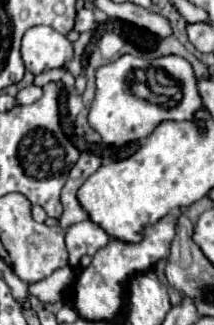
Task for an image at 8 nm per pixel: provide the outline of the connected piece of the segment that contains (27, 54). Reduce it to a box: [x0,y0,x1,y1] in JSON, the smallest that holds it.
[21,25,73,75]

